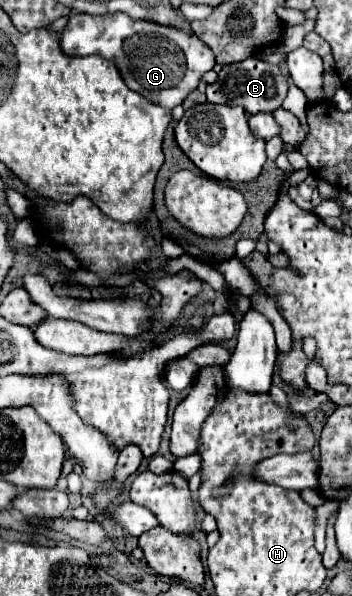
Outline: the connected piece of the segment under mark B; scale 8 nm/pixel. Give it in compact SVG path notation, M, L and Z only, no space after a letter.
M249 57L245 61L225 65L219 71L217 81L207 87L205 95L207 95L207 103L213 103L213 105L241 105L249 115L271 113L283 103L283 99L287 95L287 81L279 73L277 65L269 65L269 63L259 61L257 57Z

